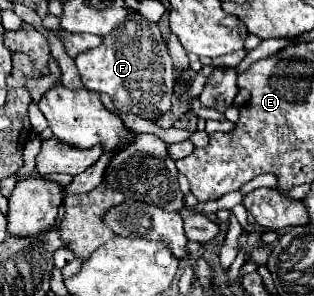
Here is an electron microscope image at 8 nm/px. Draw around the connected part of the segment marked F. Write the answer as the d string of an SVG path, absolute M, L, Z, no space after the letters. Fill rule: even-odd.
M156 23L118 25L110 35L102 37L102 47L94 47L76 57L80 79L86 89L108 93L122 111L156 121L172 107L174 71L166 43Z

